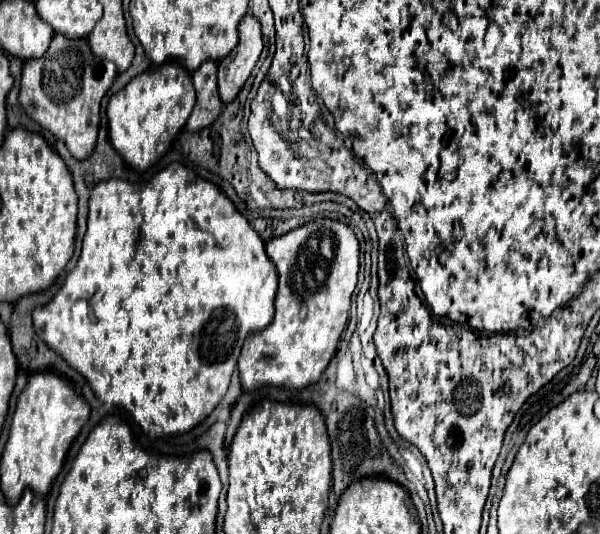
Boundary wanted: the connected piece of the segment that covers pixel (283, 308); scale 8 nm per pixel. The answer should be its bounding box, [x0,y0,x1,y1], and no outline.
[238,218,360,392]

